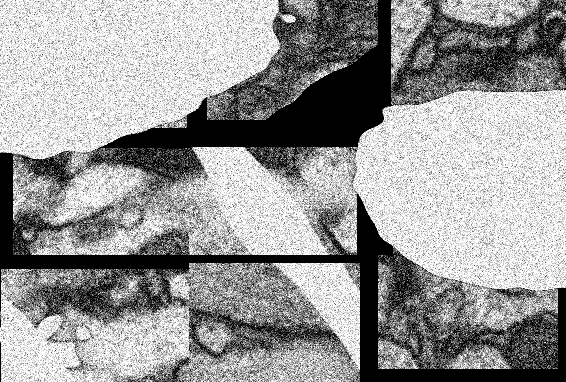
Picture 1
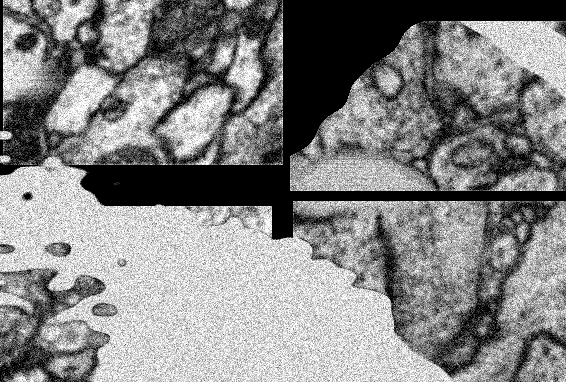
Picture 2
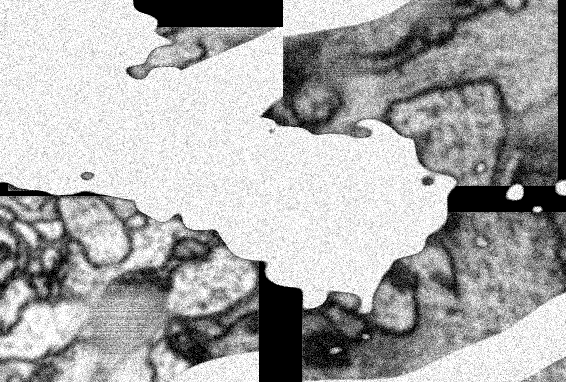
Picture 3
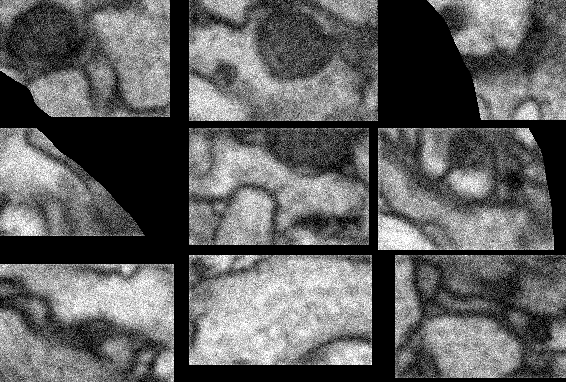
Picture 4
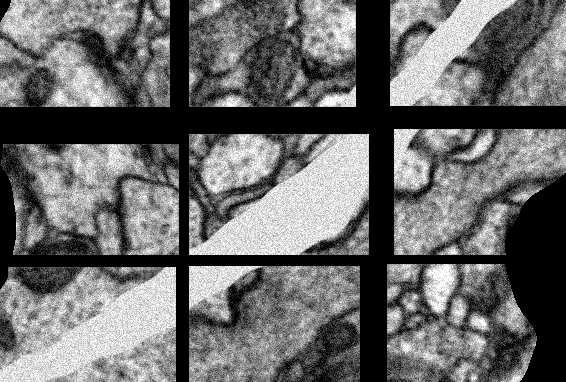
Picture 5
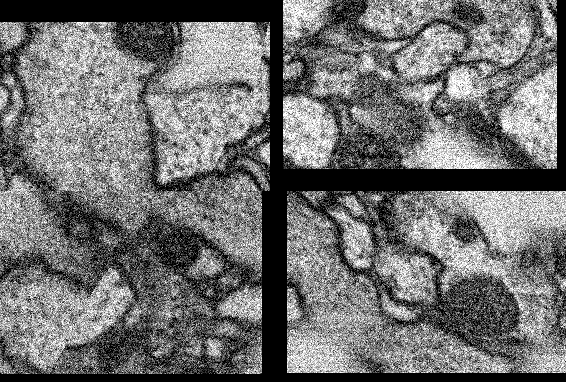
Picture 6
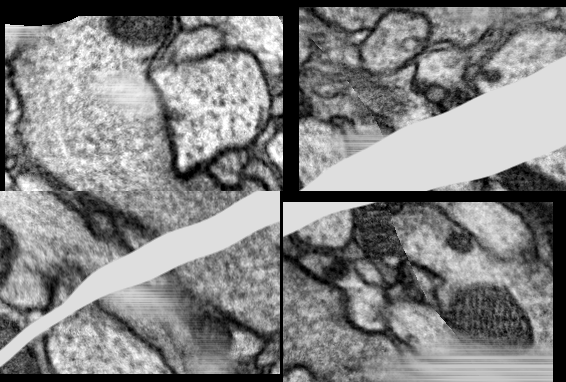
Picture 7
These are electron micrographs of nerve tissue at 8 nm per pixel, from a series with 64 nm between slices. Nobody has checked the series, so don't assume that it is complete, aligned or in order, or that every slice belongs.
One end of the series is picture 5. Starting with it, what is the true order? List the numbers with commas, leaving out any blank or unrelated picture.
5, 6, 7, 2, 4, 1, 3

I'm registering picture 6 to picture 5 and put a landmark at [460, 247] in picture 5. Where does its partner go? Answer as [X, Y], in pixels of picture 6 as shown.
[297, 324]

